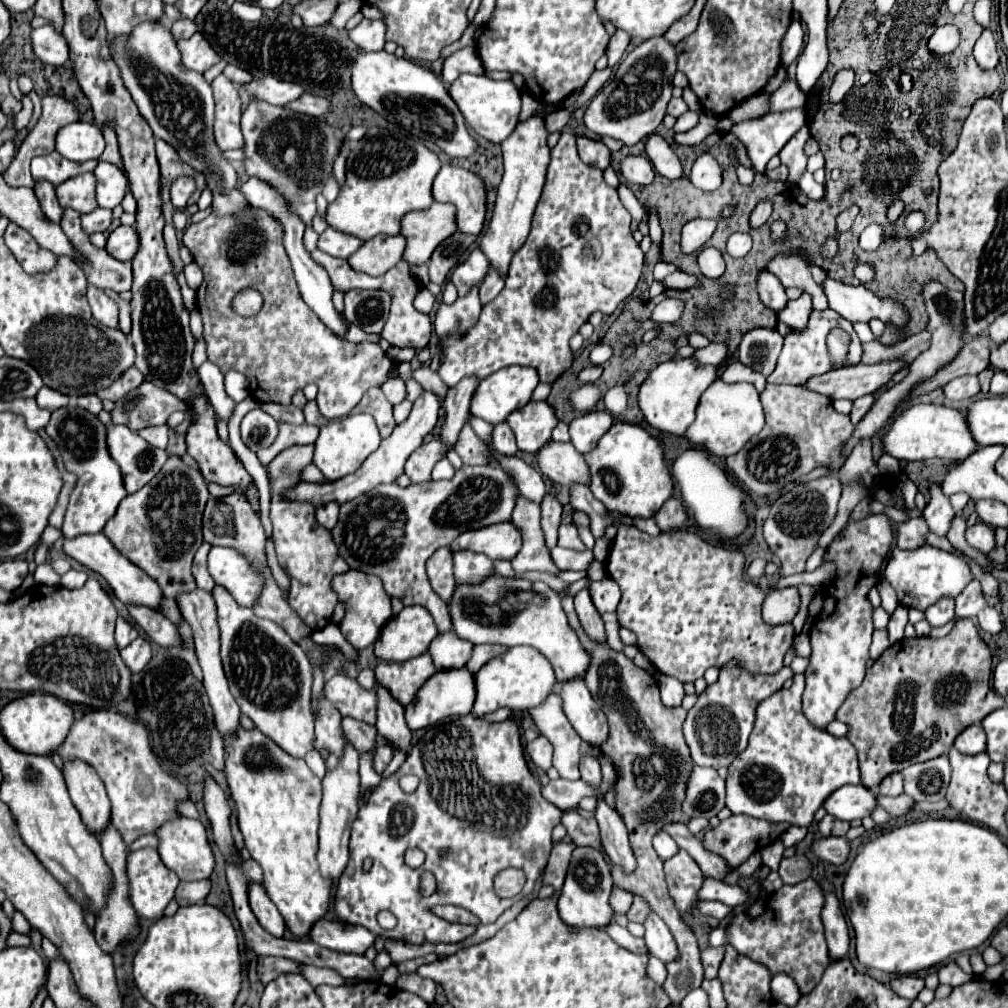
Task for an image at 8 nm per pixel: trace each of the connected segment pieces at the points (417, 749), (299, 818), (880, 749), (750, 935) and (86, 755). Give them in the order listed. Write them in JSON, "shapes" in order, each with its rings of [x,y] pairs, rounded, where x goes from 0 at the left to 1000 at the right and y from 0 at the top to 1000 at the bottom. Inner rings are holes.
{"shapes":[[[[463,708],[438,714],[420,728],[416,738],[406,744],[406,750],[398,758],[398,762],[384,774],[378,774],[378,778],[370,782],[368,792],[358,800],[356,810],[348,821],[346,855],[332,883],[332,905],[336,913],[362,919],[372,929],[410,937],[455,937],[471,927],[471,919],[447,917],[439,911],[434,911],[428,905],[428,899],[449,897],[471,907],[477,917],[489,917],[503,901],[507,901],[529,883],[529,877],[535,871],[535,865],[547,845],[547,825],[557,815],[557,810],[559,806],[537,790],[537,778],[523,760],[517,726],[511,712],[503,712],[499,716],[483,716],[481,712]],[[400,768],[412,768],[418,772],[410,788],[402,788],[396,782],[396,772]],[[404,841],[416,841],[422,845],[424,851],[418,861],[410,863],[402,857],[400,847]],[[362,851],[370,851],[370,861],[366,865],[360,863]],[[501,861],[515,861],[523,869],[519,885],[507,893],[497,893],[489,883],[489,871]],[[420,865],[428,865],[432,869],[434,883],[430,889],[420,889],[416,885],[416,873]],[[376,903],[388,903],[394,909],[396,915],[390,923],[380,923],[374,917],[372,909]]],[[[237,724],[233,732],[225,732],[223,766],[229,782],[229,792],[235,800],[237,821],[243,831],[243,839],[251,853],[261,861],[261,881],[267,893],[277,901],[287,925],[291,929],[307,929],[307,923],[328,901],[330,873],[320,871],[314,859],[314,821],[318,802],[318,774],[307,764],[303,754],[291,752],[279,744],[269,732],[253,724]]],[[[959,613],[949,615],[947,623],[938,633],[896,633],[882,641],[860,665],[856,679],[846,685],[830,704],[830,714],[840,718],[840,732],[850,742],[856,778],[868,784],[880,768],[894,766],[904,758],[938,748],[945,740],[949,728],[963,718],[971,718],[985,704],[997,700],[997,694],[983,685],[981,675],[983,647],[971,629],[971,623]]],[[[807,871],[787,879],[775,879],[775,883],[761,891],[761,903],[757,909],[749,913],[743,913],[737,905],[727,909],[723,919],[723,937],[733,946],[759,956],[767,966],[783,966],[791,974],[795,986],[803,986],[824,954],[814,915],[816,895],[816,883]]],[[[92,704],[80,714],[74,714],[66,734],[57,742],[57,748],[63,756],[82,754],[94,762],[110,794],[112,819],[126,839],[134,835],[136,829],[152,827],[152,823],[162,819],[168,812],[176,812],[176,798],[188,794],[186,780],[158,760],[158,754],[150,744],[146,720],[118,706]]]]}

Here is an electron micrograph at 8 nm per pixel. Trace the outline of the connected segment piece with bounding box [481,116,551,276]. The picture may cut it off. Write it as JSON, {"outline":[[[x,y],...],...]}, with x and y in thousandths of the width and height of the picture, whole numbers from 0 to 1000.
{"outline":[[[527,115],[521,121],[517,121],[511,127],[511,131],[497,143],[499,159],[501,159],[501,173],[493,188],[493,200],[491,200],[485,226],[477,236],[477,246],[485,262],[491,264],[497,270],[497,274],[503,274],[507,254],[511,252],[513,244],[519,244],[521,234],[525,232],[525,226],[527,226],[527,216],[529,216],[533,198],[541,183],[541,171],[547,157],[543,135],[545,131],[541,127],[541,117]]]}

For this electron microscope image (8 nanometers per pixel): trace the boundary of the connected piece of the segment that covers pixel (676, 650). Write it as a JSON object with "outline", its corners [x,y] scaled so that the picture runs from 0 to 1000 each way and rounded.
{"outline":[[[616,522],[612,526],[612,532],[608,536],[608,546],[604,550],[604,556],[602,556],[602,567],[604,571],[614,579],[616,583],[616,597],[612,601],[612,611],[614,611],[614,617],[616,621],[624,623],[626,627],[632,629],[632,643],[646,655],[646,659],[650,659],[650,663],[656,667],[656,669],[664,669],[664,671],[670,671],[672,675],[676,677],[689,677],[691,673],[695,673],[699,669],[701,663],[709,661],[709,663],[717,663],[719,657],[723,657],[725,653],[731,653],[733,657],[737,657],[739,663],[747,665],[747,667],[755,667],[755,669],[767,669],[767,667],[773,667],[777,663],[777,653],[789,633],[789,627],[787,627],[787,621],[785,619],[775,619],[775,621],[763,621],[757,617],[755,613],[755,599],[757,599],[757,593],[759,593],[759,587],[755,583],[751,583],[749,579],[745,579],[743,575],[737,573],[737,550],[733,546],[721,546],[717,542],[705,542],[701,540],[699,536],[695,536],[693,532],[682,528],[682,526],[672,526],[672,528],[656,528],[654,532],[644,532],[636,526],[632,526],[630,522]]]}

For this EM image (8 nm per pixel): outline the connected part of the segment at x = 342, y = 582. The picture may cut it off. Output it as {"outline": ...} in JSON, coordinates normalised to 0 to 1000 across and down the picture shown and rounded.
{"outline":[[[346,565],[346,567],[338,569],[338,571],[332,571],[330,583],[336,589],[336,595],[344,599],[344,609],[342,609],[340,617],[336,619],[340,631],[354,645],[368,641],[374,635],[374,631],[378,629],[380,621],[390,611],[390,607],[388,607],[388,593],[386,593],[386,589],[382,589],[382,583],[378,581],[378,575],[374,571],[362,569],[358,565]]]}

